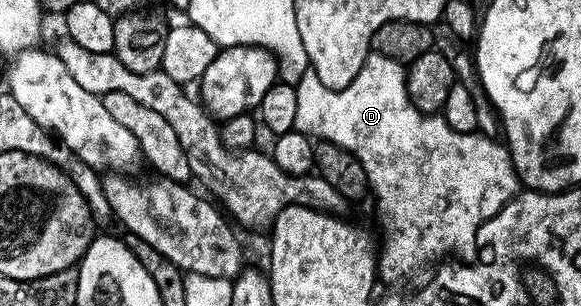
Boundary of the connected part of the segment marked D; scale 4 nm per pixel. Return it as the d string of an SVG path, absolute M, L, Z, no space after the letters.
M372 51L367 55L364 67L360 67L356 79L352 79L352 83L348 83L348 87L344 87L343 89L329 89L328 87L324 87L324 83L320 83L320 79L312 71L306 73L304 79L300 79L300 83L294 86L296 91L294 129L311 139L331 141L332 143L336 143L336 147L344 147L344 151L354 153L356 159L364 167L366 184L372 197L374 193L375 199L378 200L378 217L382 220L382 241L380 237L380 252L378 254L378 277L386 281L402 281L405 277L412 276L417 269L424 268L429 261L435 260L434 262L437 262L439 259L449 258L446 257L449 253L458 253L461 249L468 248L469 245L471 248L475 244L480 226L488 219L492 219L492 215L499 213L520 192L518 172L514 169L514 161L510 157L509 148L501 140L486 137L485 134L479 131L472 133L456 131L446 122L445 116L435 115L433 113L421 113L414 106L412 99L408 95L406 70L407 66L403 62L396 59L388 59L388 55L380 55Z

